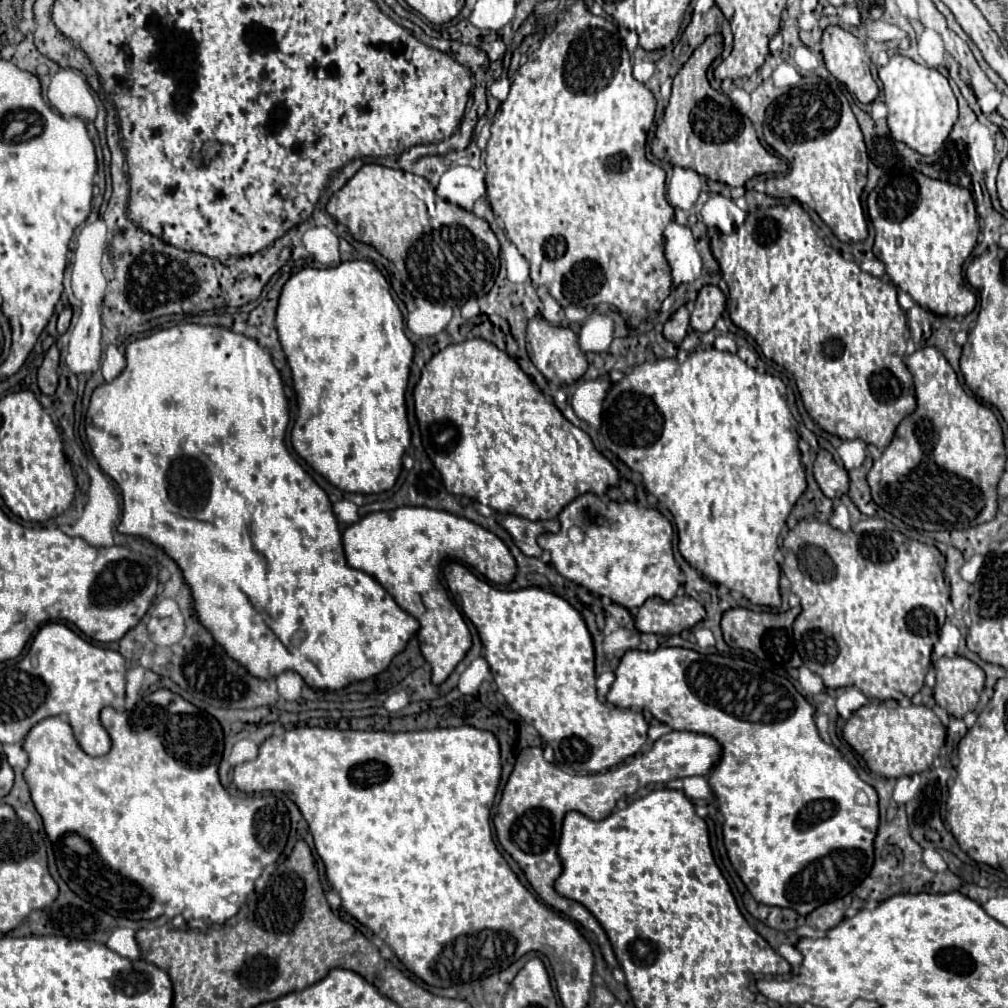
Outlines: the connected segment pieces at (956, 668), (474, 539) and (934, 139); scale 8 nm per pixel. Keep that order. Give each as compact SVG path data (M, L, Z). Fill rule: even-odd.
M942 657L934 663L934 699L954 717L974 711L984 689L984 671L966 657Z
M398 507L394 511L370 513L350 525L342 539L348 565L372 575L406 613L418 619L420 651L432 667L434 685L446 681L458 661L462 661L472 647L472 637L462 613L452 601L448 601L448 597L444 597L438 579L440 561L444 557L478 561L482 575L494 583L510 583L516 571L514 557L494 533L464 517L426 507Z
M892 55L890 61L878 69L878 75L884 83L884 103L888 107L888 127L892 137L922 155L934 155L948 139L958 119L956 95L948 79L940 71L918 65L904 55Z

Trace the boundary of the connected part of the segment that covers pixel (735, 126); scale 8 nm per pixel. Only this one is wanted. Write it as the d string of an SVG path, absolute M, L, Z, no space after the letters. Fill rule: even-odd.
M710 35L676 73L672 83L672 97L664 111L664 119L658 125L652 141L652 153L660 161L694 169L696 173L726 183L730 187L742 187L748 179L764 173L784 173L786 161L766 151L748 117L742 117L726 95L714 91L706 79L710 63L722 55L722 35Z

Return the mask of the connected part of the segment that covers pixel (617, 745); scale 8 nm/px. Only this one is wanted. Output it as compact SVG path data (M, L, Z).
M452 561L444 567L444 581L452 593L452 597L458 597L458 605L460 609L464 611L464 615L474 623L474 627L478 629L478 635L482 639L482 645L484 645L484 659L488 661L490 665L490 671L494 675L494 681L498 685L498 691L506 697L508 705L530 725L534 725L538 729L538 733L542 735L542 739L546 743L550 743L554 747L554 755L556 755L556 763L564 769L570 769L574 773L600 773L604 769L610 769L610 767L616 767L620 765L626 757L630 755L636 755L642 745L646 743L648 739L648 723L644 719L644 715L640 711L612 711L612 707L608 703L600 703L598 701L598 693L596 693L596 673L594 673L594 643L592 643L592 635L586 627L586 621L584 617L580 615L578 609L574 609L566 599L562 599L560 595L554 595L554 593L548 593L540 587L524 587L524 589L518 589L518 591L502 591L502 589L496 589L492 587L490 583L478 579L472 571L468 571L462 563L458 561Z

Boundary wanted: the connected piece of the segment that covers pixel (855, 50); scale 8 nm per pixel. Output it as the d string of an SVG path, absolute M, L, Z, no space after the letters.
M830 25L824 29L822 35L822 55L824 55L824 63L826 69L848 87L848 91L852 95L858 97L860 103L872 103L878 95L878 85L874 83L872 75L870 75L870 57L866 53L866 45L854 37L850 31L838 27L838 25Z

